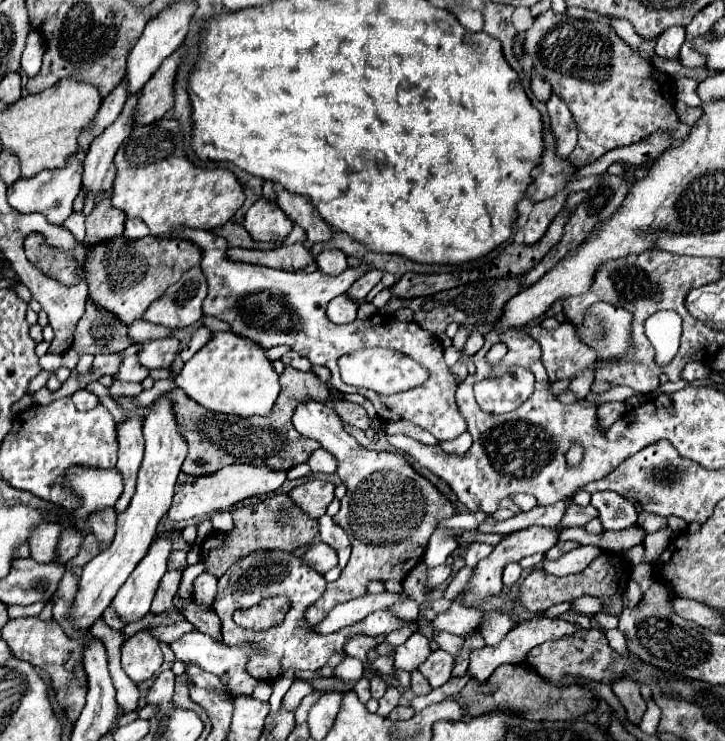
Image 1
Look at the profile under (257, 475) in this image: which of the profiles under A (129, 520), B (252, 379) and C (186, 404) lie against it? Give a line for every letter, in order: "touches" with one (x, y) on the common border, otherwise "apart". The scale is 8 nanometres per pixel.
A: touches (173, 492)
B: apart
C: touches (231, 464)

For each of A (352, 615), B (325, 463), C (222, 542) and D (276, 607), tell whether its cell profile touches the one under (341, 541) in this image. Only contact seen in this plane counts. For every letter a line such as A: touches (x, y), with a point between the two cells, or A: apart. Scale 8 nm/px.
A: apart
B: apart
C: touches (318, 529)
D: apart

